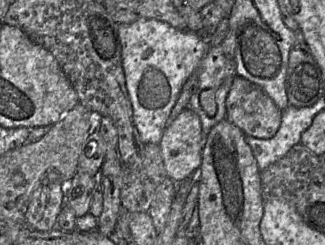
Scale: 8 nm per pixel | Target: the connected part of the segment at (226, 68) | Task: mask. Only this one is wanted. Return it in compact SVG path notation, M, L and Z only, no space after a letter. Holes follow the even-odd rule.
M139 19L131 24L119 24L122 67L126 88L133 109L133 123L143 144L159 144L169 115L179 97L183 84L197 71L198 82L187 104L200 118L204 142L211 128L226 118L226 98L231 88L235 60L223 53L221 45L209 45L206 38L189 30L179 30L156 19ZM215 89L217 105L214 116L207 114L200 104L200 94Z

